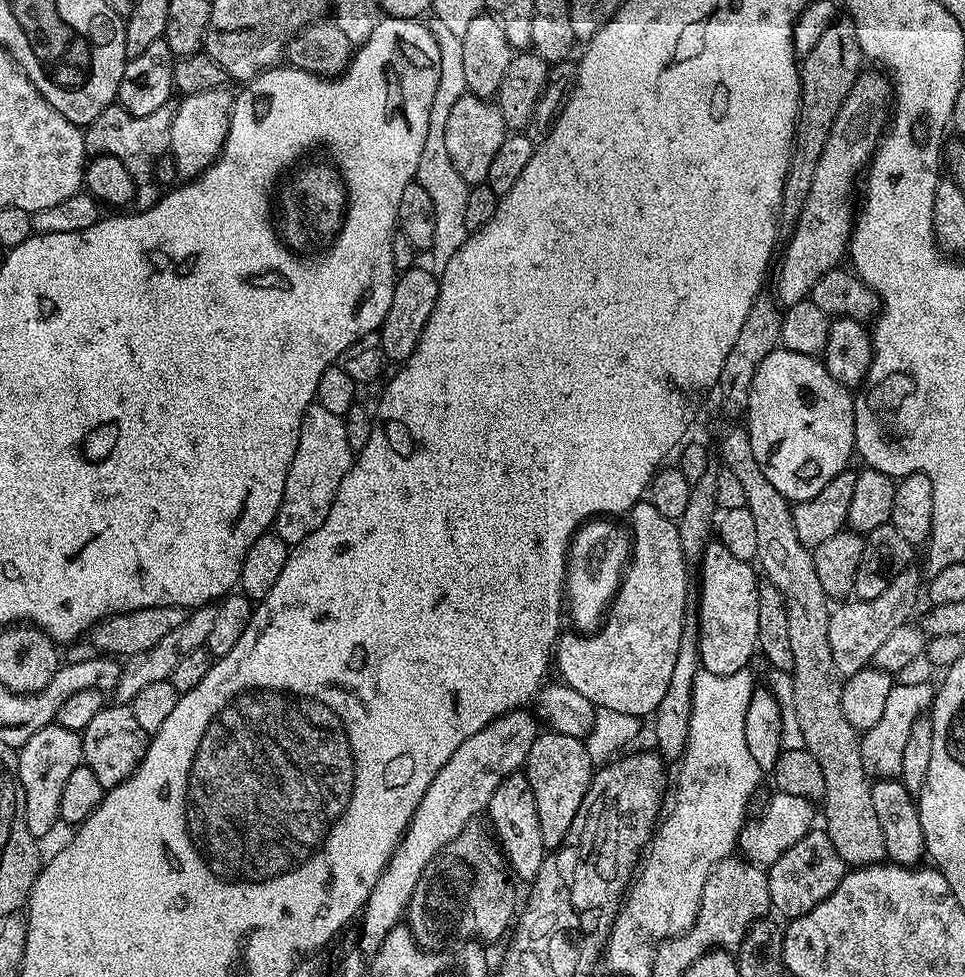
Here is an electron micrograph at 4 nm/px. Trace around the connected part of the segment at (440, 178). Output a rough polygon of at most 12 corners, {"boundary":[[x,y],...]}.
{"boundary":[[433,19],[440,51],[415,183],[434,202],[431,267],[466,242],[470,185],[446,154],[446,118],[468,92],[460,37]]}

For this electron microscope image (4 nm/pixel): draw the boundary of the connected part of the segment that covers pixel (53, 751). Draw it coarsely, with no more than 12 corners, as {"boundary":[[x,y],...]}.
{"boundary":[[53,722],[18,749],[32,836],[61,823],[58,805],[83,761],[81,733]]}

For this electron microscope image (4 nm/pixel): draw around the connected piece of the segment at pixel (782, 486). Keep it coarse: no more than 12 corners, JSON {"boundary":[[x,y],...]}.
{"boundary":[[777,346],[746,427],[767,480],[809,500],[849,467],[853,393]]}

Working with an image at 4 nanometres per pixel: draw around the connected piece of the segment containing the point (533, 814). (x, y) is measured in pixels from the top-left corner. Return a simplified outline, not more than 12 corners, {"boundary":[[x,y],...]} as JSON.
{"boundary":[[523,771],[506,777],[486,809],[491,835],[517,881],[546,855],[534,792]]}

